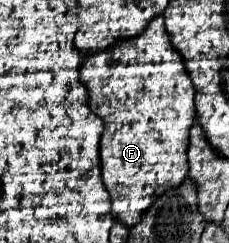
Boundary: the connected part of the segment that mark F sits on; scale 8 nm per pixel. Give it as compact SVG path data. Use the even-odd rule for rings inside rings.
M155 17L139 37L123 39L101 53L85 57L79 81L87 89L91 111L105 123L101 135L101 177L111 195L111 215L123 225L133 227L165 189L181 185L187 177L189 129L195 123L193 83L185 71L183 57L169 41L163 17Z

